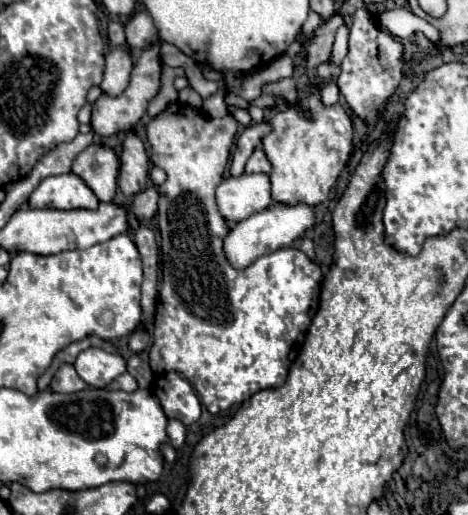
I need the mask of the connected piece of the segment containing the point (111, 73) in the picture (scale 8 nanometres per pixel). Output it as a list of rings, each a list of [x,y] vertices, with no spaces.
[[[113,48],[105,56],[105,74],[103,74],[101,90],[111,94],[111,96],[117,96],[119,92],[123,92],[125,86],[129,84],[131,68],[133,68],[131,54],[127,50]]]

